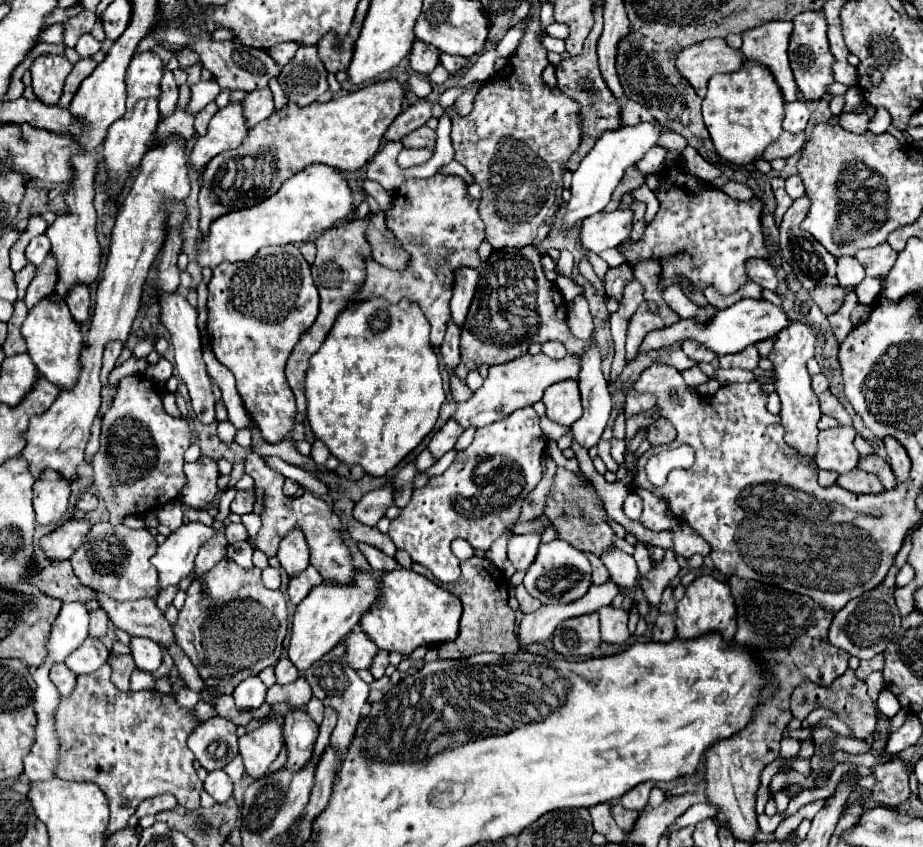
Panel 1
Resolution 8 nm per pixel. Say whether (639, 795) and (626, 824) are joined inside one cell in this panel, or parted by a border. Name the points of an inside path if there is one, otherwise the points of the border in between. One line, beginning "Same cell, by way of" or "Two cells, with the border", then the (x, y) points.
Two cells, with the border (619, 800), (623, 808), (626, 808), (627, 810), (634, 810), (635, 812), (640, 813)

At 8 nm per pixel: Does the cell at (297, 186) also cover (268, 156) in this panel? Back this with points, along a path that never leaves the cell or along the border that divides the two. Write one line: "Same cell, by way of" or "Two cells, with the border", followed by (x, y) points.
Two cells, with the border (269, 197), (276, 194), (281, 189), (281, 186), (289, 178), (293, 177), (293, 174), (297, 174), (303, 168), (314, 164)

